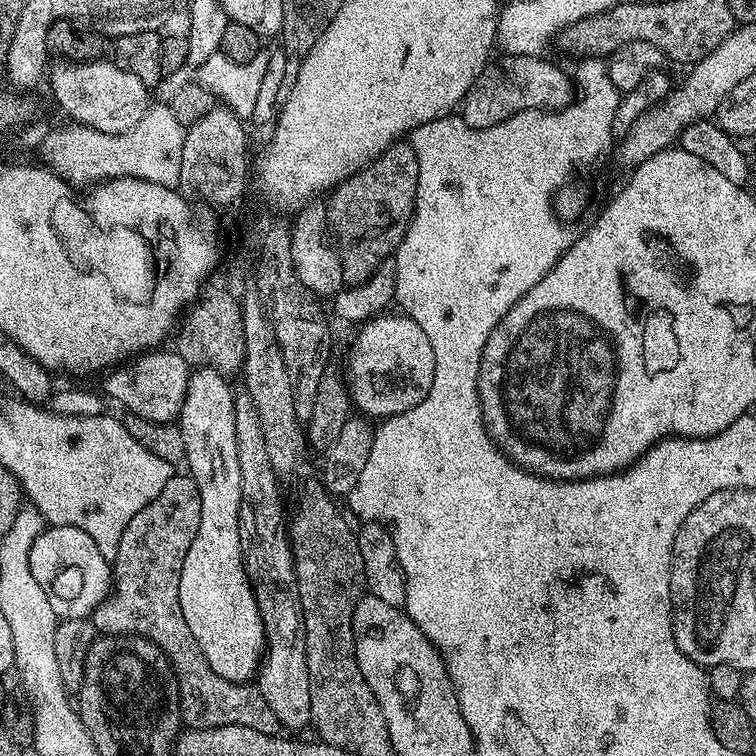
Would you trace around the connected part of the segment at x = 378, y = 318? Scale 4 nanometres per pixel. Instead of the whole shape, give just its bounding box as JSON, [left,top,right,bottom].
[346,314,434,418]

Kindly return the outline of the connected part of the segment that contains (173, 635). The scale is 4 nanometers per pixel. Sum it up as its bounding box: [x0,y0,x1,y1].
[91,474,281,736]

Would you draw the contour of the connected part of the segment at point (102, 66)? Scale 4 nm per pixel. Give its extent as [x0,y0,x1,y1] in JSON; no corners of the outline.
[50,59,150,134]

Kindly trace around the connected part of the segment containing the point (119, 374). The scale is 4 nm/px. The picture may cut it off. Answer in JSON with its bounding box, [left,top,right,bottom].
[103,350,190,423]

